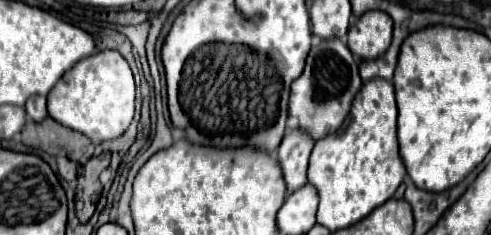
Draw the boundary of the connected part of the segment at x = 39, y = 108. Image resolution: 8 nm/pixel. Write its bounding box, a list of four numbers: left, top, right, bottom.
[25,95,47,121]

